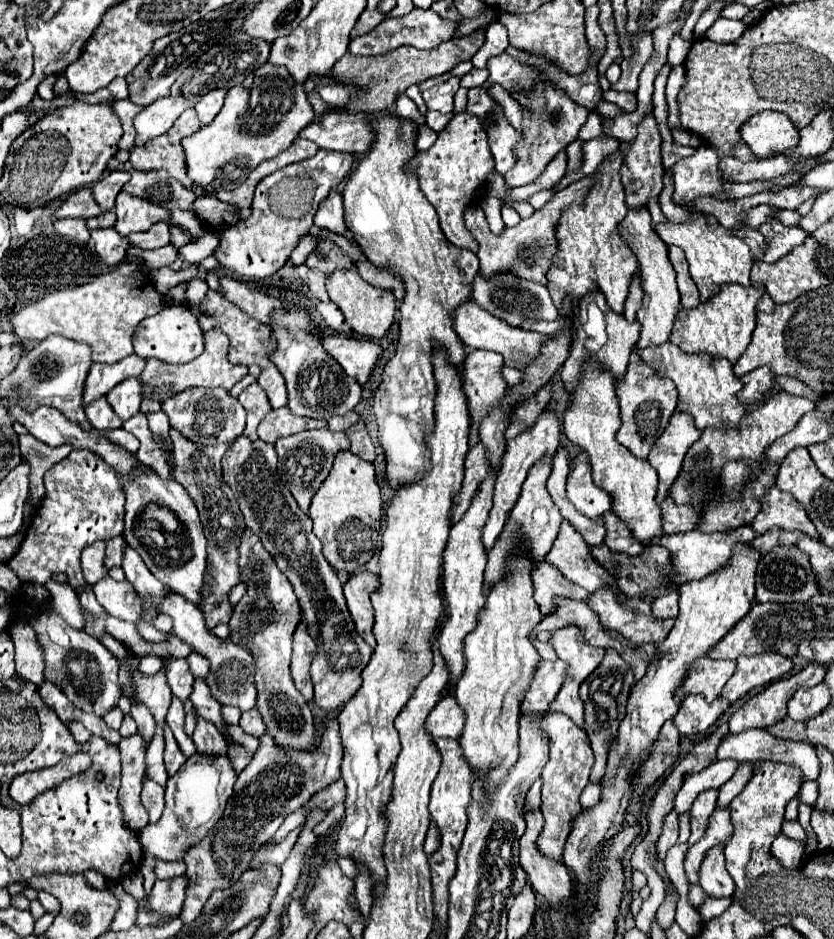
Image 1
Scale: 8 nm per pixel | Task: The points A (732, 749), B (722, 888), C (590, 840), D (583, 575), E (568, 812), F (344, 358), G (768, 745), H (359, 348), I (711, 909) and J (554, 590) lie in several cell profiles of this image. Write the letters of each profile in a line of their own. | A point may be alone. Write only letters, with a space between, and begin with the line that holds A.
A G
B
C
D
E
F H
I
J

